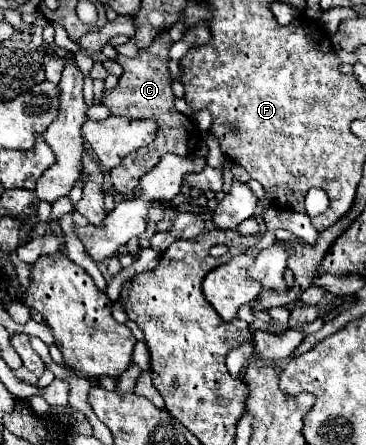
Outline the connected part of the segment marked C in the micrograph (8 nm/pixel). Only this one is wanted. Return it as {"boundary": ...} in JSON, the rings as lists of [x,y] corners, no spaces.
{"boundary":[[[163,30],[149,48],[139,50],[139,54],[135,58],[125,58],[125,56],[117,56],[117,62],[123,66],[123,76],[119,78],[119,84],[113,90],[105,90],[101,96],[101,104],[105,104],[111,114],[119,114],[119,116],[127,116],[131,120],[155,120],[159,130],[155,140],[147,146],[147,148],[139,148],[135,152],[131,152],[129,156],[123,158],[123,162],[113,168],[109,172],[109,178],[113,182],[113,186],[125,194],[131,196],[135,192],[137,180],[151,170],[151,166],[155,166],[163,154],[179,154],[179,156],[189,156],[193,154],[195,146],[199,144],[199,128],[193,124],[193,120],[181,112],[175,110],[175,94],[171,90],[171,72],[169,72],[169,50],[173,46],[173,40],[169,36],[167,30]]]}

